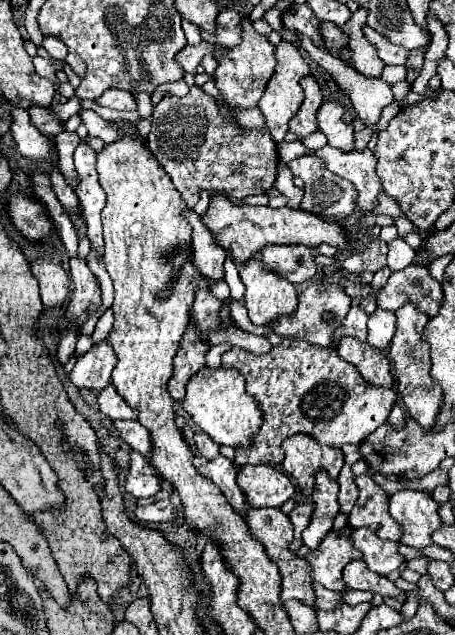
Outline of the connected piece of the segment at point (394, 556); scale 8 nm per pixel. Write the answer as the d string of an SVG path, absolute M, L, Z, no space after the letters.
M357 528L351 536L353 546L363 554L363 560L367 562L369 570L389 576L393 570L397 570L403 562L405 556L399 554L399 544L391 540L381 540L375 532L369 528Z

